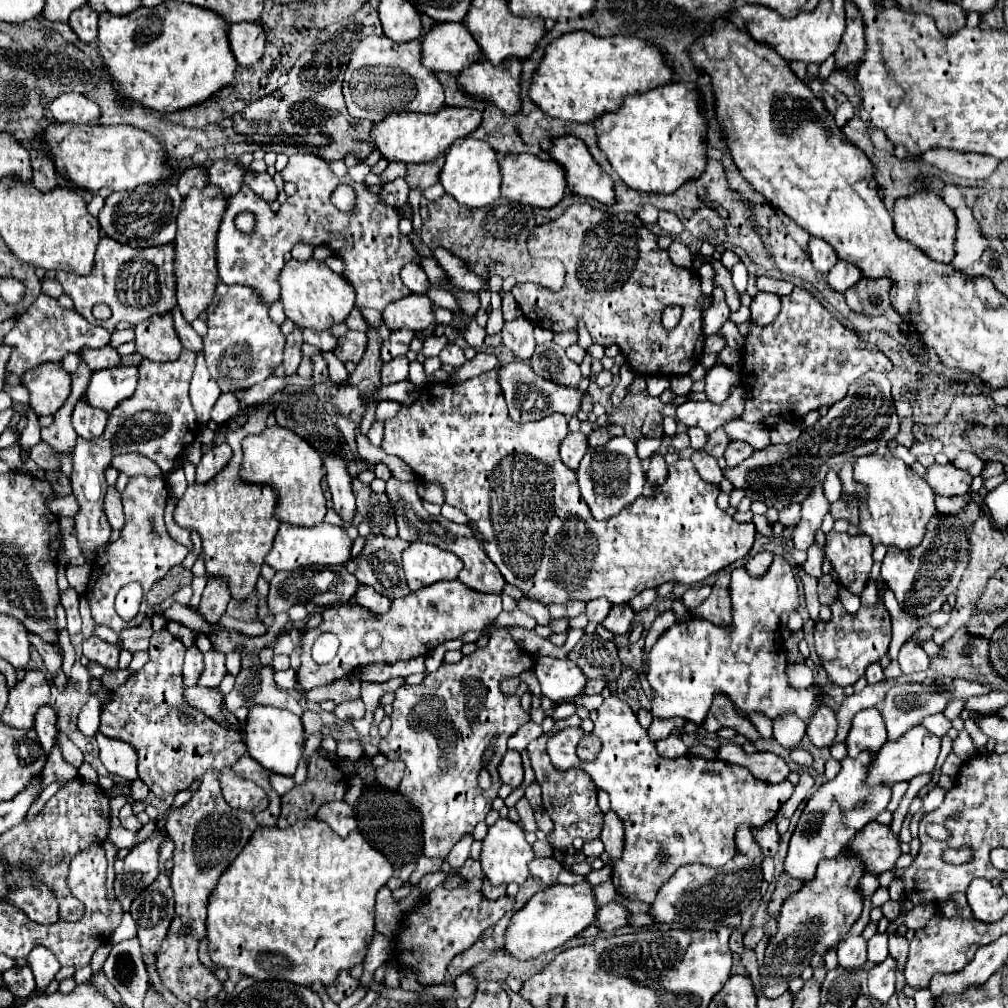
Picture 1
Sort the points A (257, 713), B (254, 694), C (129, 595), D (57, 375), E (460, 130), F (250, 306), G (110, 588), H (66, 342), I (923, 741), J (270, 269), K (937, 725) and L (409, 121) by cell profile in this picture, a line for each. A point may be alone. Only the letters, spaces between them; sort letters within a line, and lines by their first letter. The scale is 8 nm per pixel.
A
B
C
D
E L
F
G
H
I
J
K

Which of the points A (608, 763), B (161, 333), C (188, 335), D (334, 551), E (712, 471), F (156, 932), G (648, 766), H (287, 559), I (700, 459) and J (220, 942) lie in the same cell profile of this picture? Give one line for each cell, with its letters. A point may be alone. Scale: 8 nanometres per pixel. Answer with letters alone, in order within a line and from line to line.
A G
B
C
D H
E I
F
J

